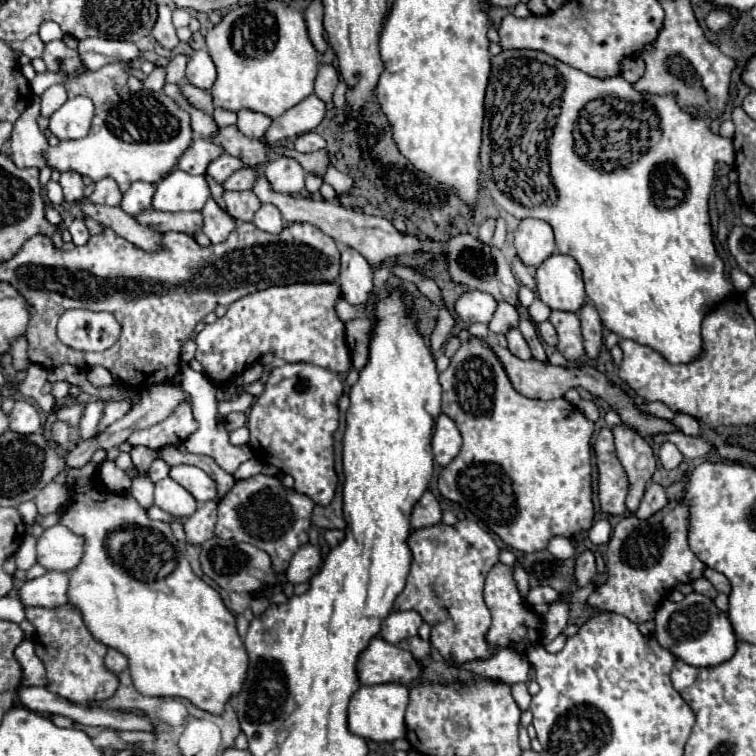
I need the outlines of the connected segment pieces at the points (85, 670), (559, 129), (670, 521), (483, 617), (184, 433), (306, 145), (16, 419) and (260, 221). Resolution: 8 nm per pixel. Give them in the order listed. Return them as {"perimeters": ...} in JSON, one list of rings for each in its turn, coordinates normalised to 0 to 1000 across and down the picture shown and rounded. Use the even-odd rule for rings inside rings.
{"perimeters":[[[[82,802],[74,807],[63,804],[34,804],[34,817],[48,831],[48,865],[61,881],[63,913],[93,926],[93,929],[130,929],[146,923],[156,910],[156,894],[146,892],[138,884],[140,854],[127,849],[116,836],[108,815],[93,802]]],[[[664,66],[659,74],[651,77],[651,98],[648,98],[646,119],[643,119],[643,153],[640,153],[638,198],[635,198],[635,220],[638,220],[638,230],[643,230],[646,254],[651,257],[656,270],[661,270],[672,283],[677,283],[683,288],[725,291],[725,296],[733,302],[738,333],[754,336],[767,349],[767,354],[772,360],[775,389],[786,399],[786,405],[788,405],[788,410],[796,421],[796,431],[804,434],[807,439],[817,442],[820,447],[833,447],[844,455],[865,460],[886,481],[910,481],[910,479],[918,479],[921,474],[929,471],[926,429],[934,421],[934,415],[939,413],[939,407],[947,405],[947,399],[955,399],[963,389],[971,386],[968,373],[963,373],[963,368],[958,362],[958,347],[947,333],[947,325],[944,325],[944,317],[942,317],[939,286],[937,286],[937,259],[939,259],[942,241],[944,241],[947,214],[959,214],[967,222],[971,221],[972,201],[968,196],[968,185],[955,183],[950,177],[942,177],[931,159],[915,156],[913,151],[902,148],[894,140],[892,127],[860,127],[860,124],[849,127],[823,101],[786,103],[786,101],[778,101],[775,95],[770,95],[770,93],[762,93],[762,90],[757,90],[757,87],[751,87],[751,85],[746,85],[746,82],[720,71],[720,69],[709,69],[709,66]],[[802,127],[810,127],[810,130],[815,127],[823,135],[831,132],[828,138],[833,138],[833,161],[831,161],[831,143],[817,146],[815,140],[807,140],[807,146],[804,146],[804,148],[812,146],[810,153],[802,153],[802,156],[799,153],[780,153],[780,148],[796,146]]],[[[897,661],[881,667],[857,688],[844,688],[839,680],[825,683],[804,717],[802,749],[804,765],[788,775],[778,791],[778,802],[796,810],[815,810],[831,820],[849,825],[865,820],[868,804],[878,786],[884,786],[899,770],[915,770],[929,762],[934,751],[910,722],[910,672]]],[[[608,688],[603,696],[579,693],[571,698],[545,701],[540,722],[548,735],[545,751],[537,778],[521,796],[521,807],[550,807],[561,823],[569,823],[569,847],[593,878],[598,876],[595,868],[601,868],[603,876],[651,868],[651,857],[643,852],[648,807],[640,799],[638,778],[643,757],[659,741],[659,722],[653,712],[631,690]]],[[[242,532],[235,537],[225,553],[220,553],[214,562],[206,562],[205,569],[180,569],[169,585],[175,590],[188,587],[201,595],[209,595],[220,587],[239,587],[262,567],[262,558],[257,554],[253,537]]],[[[402,175],[392,183],[389,188],[389,196],[394,201],[418,201],[418,198],[426,198],[431,196],[431,188],[426,180],[421,180],[418,175]]],[[[21,529],[13,545],[13,569],[24,574],[45,574],[56,566],[56,553],[48,537],[37,529]]],[[[347,270],[341,275],[341,280],[336,283],[336,296],[344,304],[352,304],[352,307],[360,307],[360,310],[365,310],[376,302],[373,283],[368,280],[368,275],[362,275],[362,270]]]]}

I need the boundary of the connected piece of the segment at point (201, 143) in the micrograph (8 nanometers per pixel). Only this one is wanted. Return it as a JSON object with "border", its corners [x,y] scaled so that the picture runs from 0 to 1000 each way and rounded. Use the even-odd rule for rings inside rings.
{"border":[[[259,180],[254,193],[235,212],[235,222],[249,230],[272,230],[275,217],[288,206],[294,206],[296,201],[299,198],[288,196],[288,190],[283,190],[280,185],[267,185]]]}

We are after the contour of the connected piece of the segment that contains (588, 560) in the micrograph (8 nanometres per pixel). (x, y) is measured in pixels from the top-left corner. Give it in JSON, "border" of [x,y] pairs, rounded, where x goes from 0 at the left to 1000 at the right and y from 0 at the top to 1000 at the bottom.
{"border":[[[772,728],[770,733],[762,735],[762,751],[759,751],[759,762],[762,762],[762,772],[767,778],[778,775],[788,759],[787,735],[780,728]]]}

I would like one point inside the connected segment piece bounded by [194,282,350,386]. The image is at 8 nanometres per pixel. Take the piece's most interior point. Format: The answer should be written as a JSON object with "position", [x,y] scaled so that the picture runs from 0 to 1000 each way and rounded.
{"position":[394,426]}

